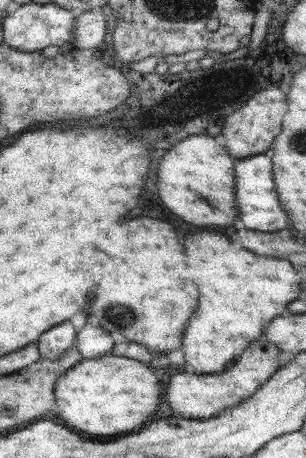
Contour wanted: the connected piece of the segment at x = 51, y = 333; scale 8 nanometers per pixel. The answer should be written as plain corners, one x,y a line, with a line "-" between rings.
69,321
60,322
42,333
37,340
39,358
58,359
75,342
76,332

